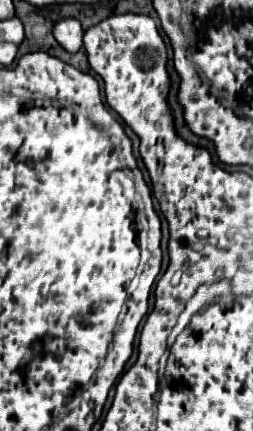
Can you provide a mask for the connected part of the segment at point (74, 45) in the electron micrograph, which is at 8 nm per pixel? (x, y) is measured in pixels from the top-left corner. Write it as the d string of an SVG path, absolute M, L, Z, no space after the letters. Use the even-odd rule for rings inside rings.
M75 18L59 20L53 28L53 34L55 34L55 40L71 54L79 52L79 48L83 46L83 28Z

